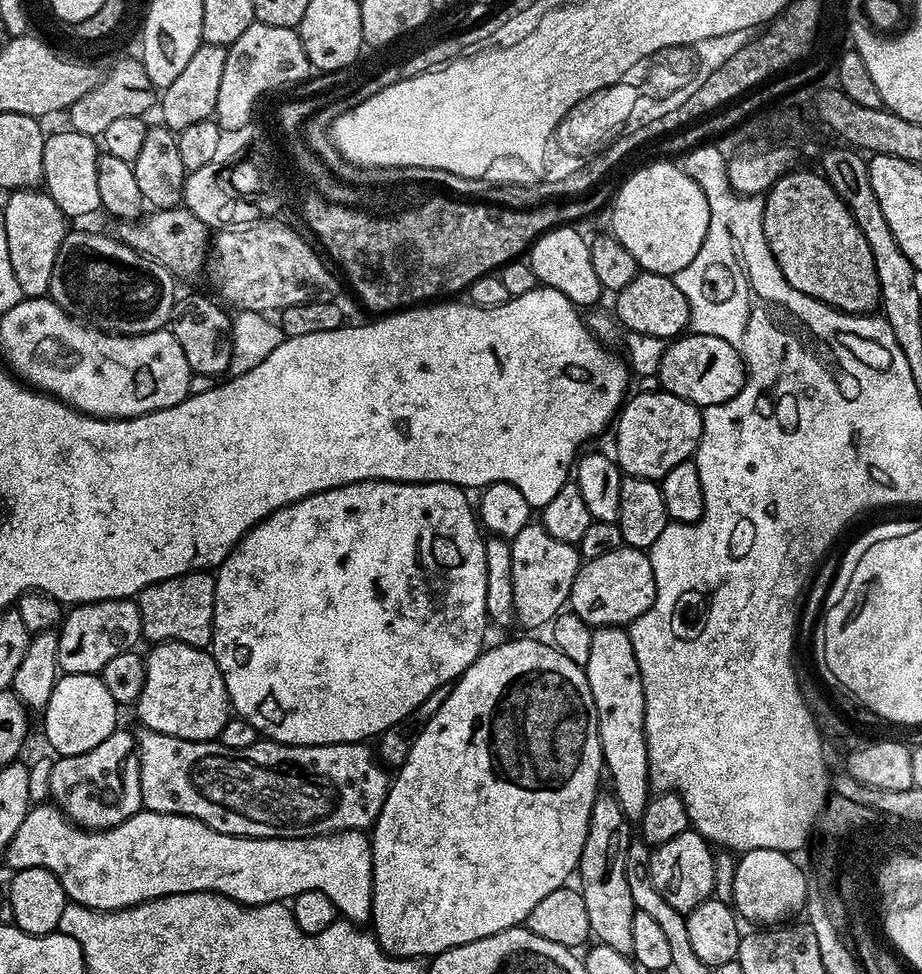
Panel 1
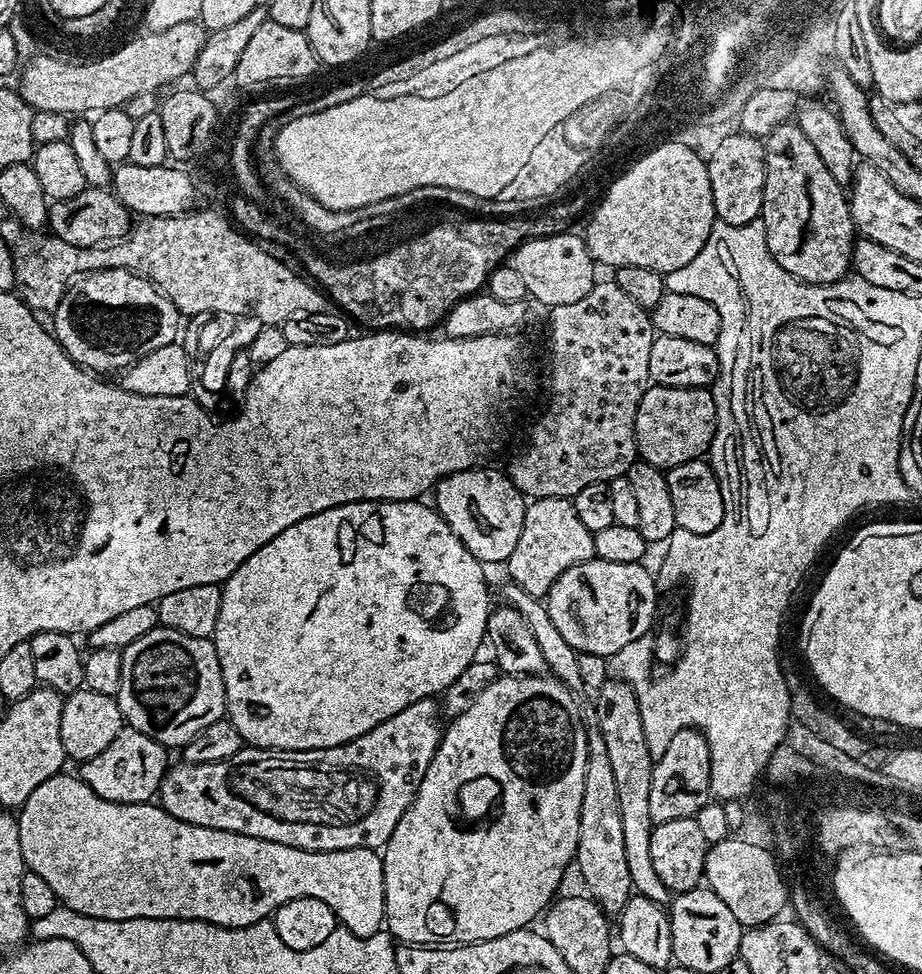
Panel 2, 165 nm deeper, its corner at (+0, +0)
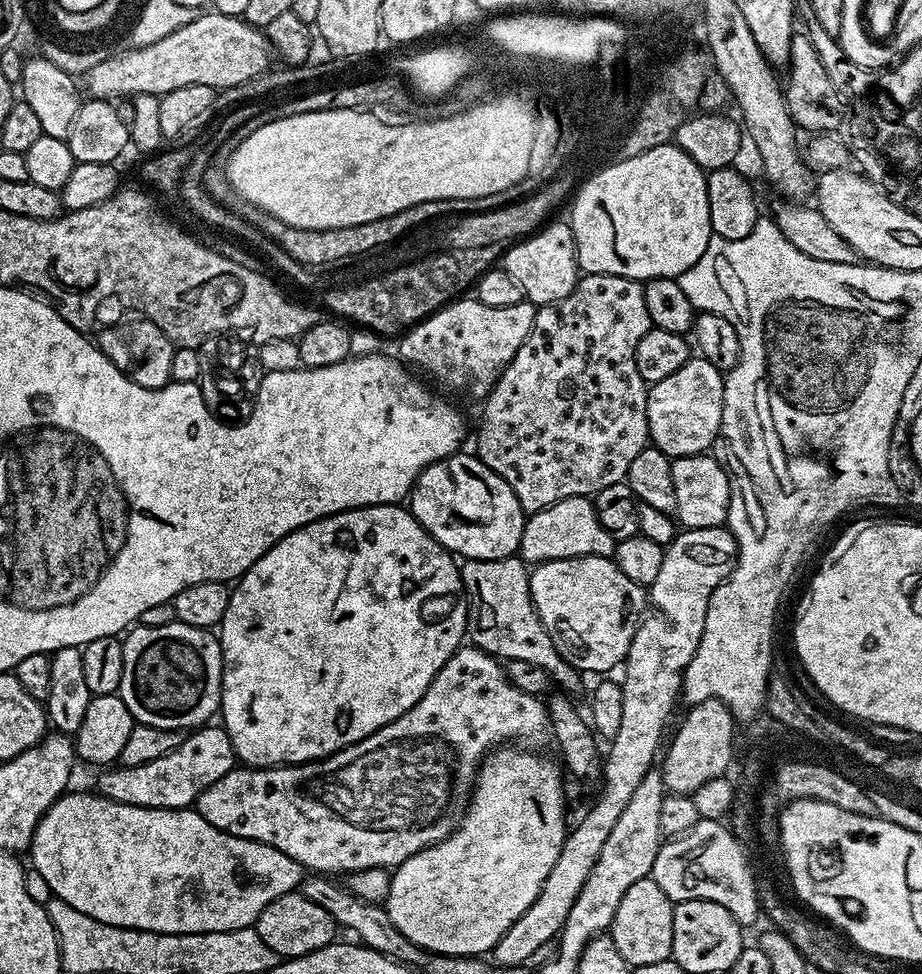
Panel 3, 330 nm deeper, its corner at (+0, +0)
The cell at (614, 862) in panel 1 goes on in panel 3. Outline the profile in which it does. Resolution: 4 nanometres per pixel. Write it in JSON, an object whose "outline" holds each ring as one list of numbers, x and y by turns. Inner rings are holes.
{"outline":[[519,555,493,560,464,560,460,564,464,596,468,600,467,639,501,661,521,660,542,666,559,689,573,694,580,688,582,674,558,654,546,626,542,626,530,594,529,571,529,565]]}

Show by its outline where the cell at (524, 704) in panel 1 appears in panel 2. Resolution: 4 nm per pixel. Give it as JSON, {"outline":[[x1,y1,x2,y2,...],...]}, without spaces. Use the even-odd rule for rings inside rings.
{"outline":[[507,674,497,675,494,682,490,682,490,686,486,686,486,690,482,690,478,694,478,698,474,698,474,702,464,711,461,716,455,717,451,721,452,724,443,729,440,737,440,745,434,754,434,758,430,762,430,766,426,770,426,774,422,778,422,782,416,791,414,802,406,810,406,814,402,814,402,818,398,822,398,826,394,826,394,834,390,834,387,844,382,849,382,859,384,862,384,918,386,921,387,931,392,931,391,935,397,941,403,942,408,946,455,946,458,944,477,944,480,940,493,940,502,934,510,934,519,928,527,928,533,922,532,919,539,917,541,913,547,909,557,895,556,890,560,883,564,880,564,871,575,861,576,847,578,846,578,822,580,821,580,811,582,810,582,786,586,778,586,750,588,749,588,728,584,724,584,716,580,713,580,704,576,701,577,693,571,688,567,688,562,681,557,680,551,674,542,676,509,676]]}

